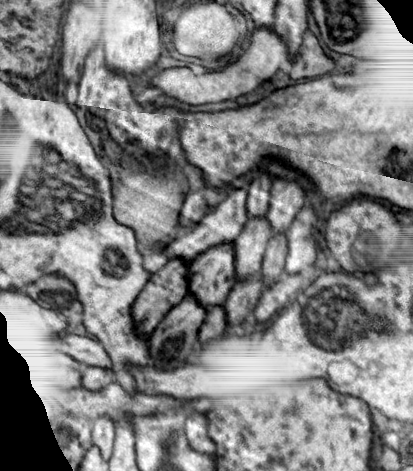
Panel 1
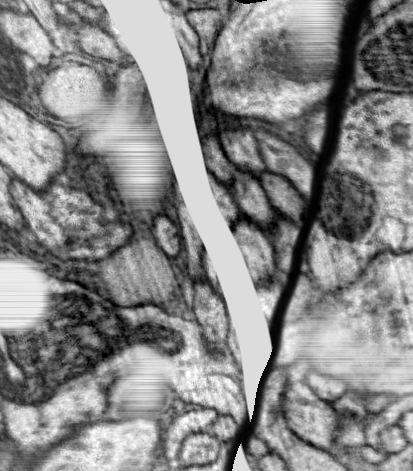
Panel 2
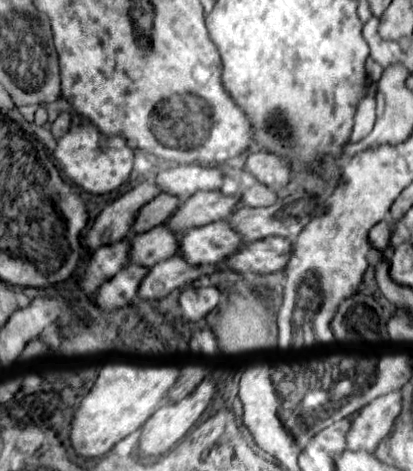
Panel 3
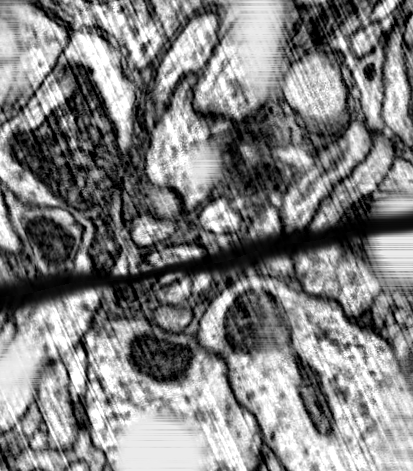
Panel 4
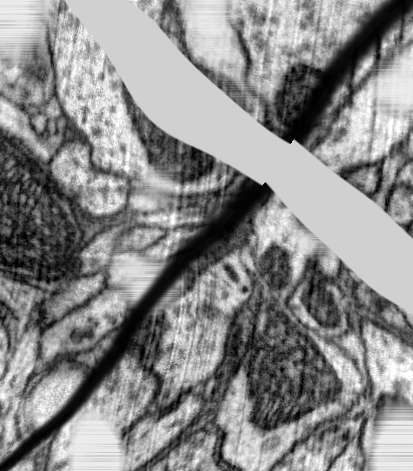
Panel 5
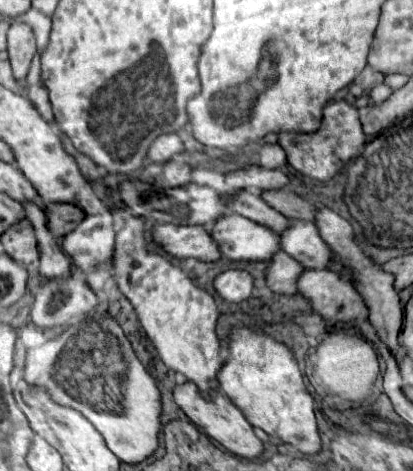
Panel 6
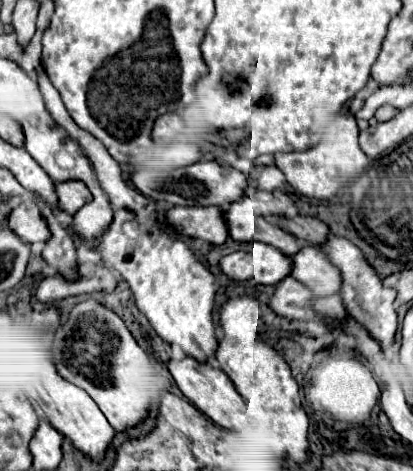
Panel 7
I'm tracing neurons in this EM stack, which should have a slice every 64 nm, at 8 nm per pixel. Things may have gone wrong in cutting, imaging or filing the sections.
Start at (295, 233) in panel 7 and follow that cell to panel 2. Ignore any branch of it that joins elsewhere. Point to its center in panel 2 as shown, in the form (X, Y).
(288, 204)

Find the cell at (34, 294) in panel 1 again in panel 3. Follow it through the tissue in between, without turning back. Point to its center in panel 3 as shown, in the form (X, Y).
(358, 327)

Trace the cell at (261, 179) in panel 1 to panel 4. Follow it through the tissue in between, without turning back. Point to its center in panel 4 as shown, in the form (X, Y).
(302, 196)

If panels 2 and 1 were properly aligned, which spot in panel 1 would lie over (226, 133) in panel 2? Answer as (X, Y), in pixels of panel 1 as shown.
(291, 164)

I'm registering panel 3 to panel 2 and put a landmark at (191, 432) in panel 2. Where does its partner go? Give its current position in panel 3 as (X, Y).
(396, 274)

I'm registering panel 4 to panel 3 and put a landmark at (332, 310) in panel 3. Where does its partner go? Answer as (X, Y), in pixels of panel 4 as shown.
(80, 243)

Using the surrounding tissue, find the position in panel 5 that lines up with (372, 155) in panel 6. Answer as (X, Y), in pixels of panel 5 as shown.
(40, 186)

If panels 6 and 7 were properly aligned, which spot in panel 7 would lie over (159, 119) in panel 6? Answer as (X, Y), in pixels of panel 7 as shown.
(160, 99)

